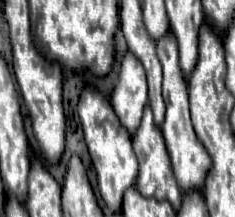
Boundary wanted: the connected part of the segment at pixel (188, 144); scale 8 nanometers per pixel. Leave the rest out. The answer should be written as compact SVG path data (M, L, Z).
M168 32L162 36L162 40L156 42L158 46L158 58L164 68L164 84L162 94L166 102L166 120L162 124L162 134L168 146L168 154L172 160L174 176L178 180L178 186L182 192L188 192L190 188L202 188L206 172L210 170L210 156L202 144L198 144L198 136L194 136L194 126L190 122L190 108L188 108L188 82L186 76L182 76L182 68L178 64L178 42L174 40L174 34Z

